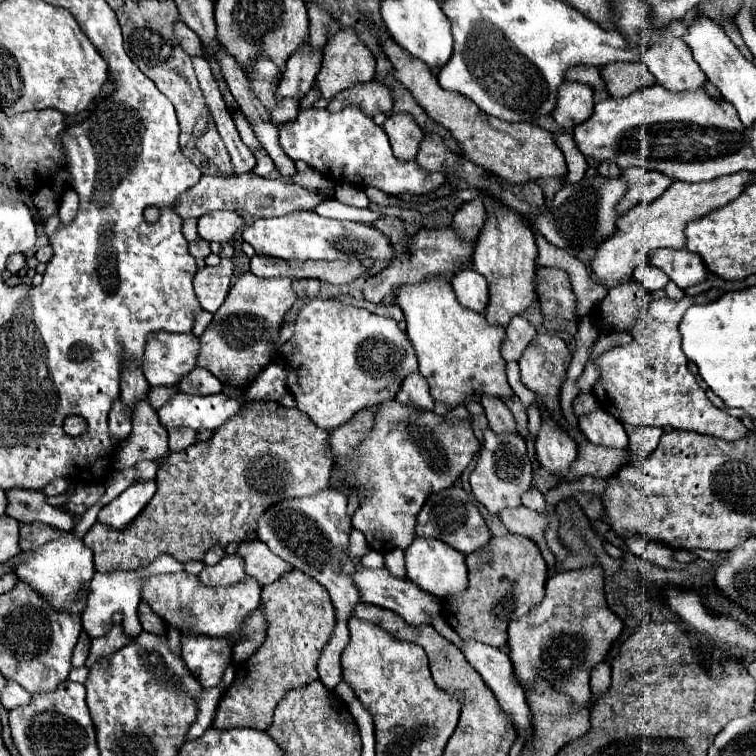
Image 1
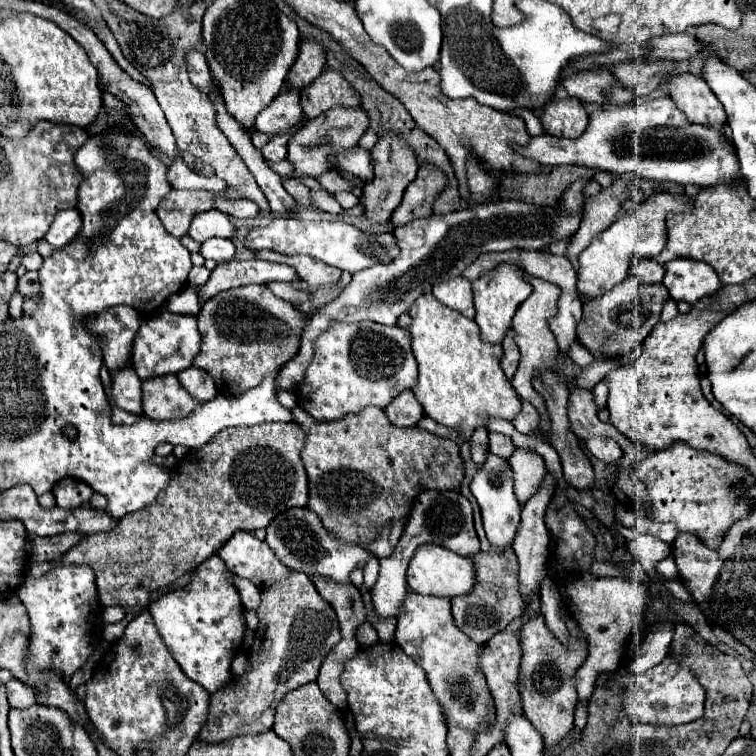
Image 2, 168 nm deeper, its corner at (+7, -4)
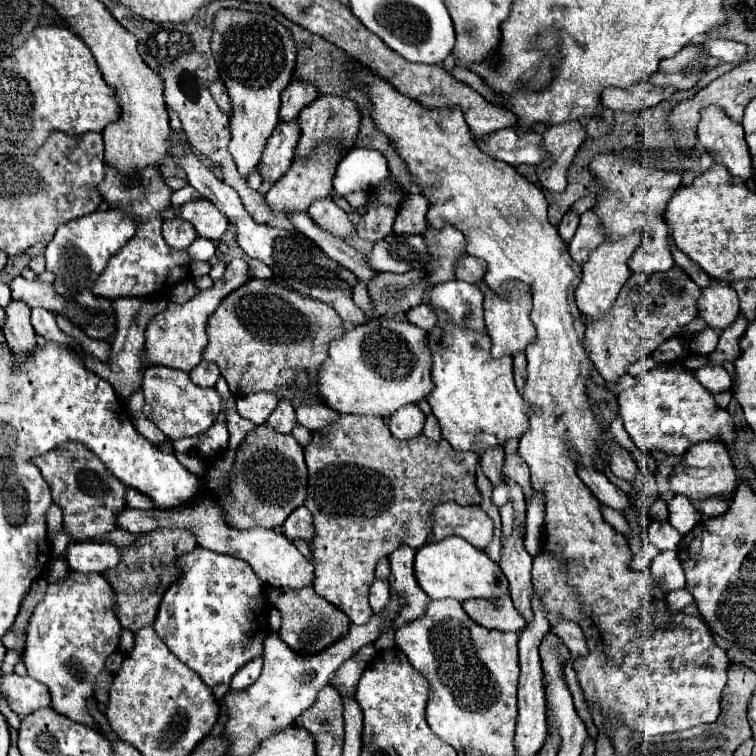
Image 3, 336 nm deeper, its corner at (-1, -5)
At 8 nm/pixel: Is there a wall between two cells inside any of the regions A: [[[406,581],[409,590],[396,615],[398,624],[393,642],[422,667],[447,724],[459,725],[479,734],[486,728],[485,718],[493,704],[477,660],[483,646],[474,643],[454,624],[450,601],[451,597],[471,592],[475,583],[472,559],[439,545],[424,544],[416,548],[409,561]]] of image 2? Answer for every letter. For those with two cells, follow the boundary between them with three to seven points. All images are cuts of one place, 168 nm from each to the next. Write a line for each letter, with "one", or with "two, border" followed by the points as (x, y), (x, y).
A: two, border (409, 590), (413, 589), (421, 594), (449, 598)

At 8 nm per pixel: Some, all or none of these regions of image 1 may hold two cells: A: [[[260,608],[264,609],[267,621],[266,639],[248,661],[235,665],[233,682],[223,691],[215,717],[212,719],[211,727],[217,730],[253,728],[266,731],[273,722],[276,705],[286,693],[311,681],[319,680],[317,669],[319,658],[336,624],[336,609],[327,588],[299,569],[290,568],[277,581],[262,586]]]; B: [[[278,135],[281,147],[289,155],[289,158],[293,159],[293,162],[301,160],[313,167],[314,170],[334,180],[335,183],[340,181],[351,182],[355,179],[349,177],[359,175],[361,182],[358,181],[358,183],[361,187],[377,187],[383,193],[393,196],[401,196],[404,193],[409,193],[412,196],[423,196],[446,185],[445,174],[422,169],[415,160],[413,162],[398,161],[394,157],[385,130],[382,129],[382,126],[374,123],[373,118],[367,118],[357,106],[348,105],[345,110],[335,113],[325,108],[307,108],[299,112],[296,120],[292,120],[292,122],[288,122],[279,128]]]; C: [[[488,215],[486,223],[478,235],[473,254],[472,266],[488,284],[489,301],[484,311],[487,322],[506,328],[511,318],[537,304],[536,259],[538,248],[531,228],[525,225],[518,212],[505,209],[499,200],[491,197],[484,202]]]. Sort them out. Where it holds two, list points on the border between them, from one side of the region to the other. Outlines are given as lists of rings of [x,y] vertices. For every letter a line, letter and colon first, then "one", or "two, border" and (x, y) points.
A: one
B: one
C: one

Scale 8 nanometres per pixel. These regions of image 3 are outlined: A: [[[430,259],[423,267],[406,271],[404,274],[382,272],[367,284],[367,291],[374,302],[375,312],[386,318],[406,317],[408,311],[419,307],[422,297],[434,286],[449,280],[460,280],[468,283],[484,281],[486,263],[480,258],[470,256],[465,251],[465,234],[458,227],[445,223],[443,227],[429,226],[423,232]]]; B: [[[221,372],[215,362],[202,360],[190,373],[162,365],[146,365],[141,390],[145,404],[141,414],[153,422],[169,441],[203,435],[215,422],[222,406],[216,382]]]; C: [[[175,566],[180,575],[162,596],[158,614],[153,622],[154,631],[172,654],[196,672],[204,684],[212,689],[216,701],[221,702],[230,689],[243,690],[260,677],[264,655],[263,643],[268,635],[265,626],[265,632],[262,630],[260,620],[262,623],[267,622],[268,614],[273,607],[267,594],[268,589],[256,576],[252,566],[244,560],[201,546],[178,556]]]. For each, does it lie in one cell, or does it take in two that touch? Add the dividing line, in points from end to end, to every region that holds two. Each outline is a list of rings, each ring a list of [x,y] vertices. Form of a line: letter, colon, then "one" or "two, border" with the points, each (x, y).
A: two, border (466, 253), (453, 265), (456, 278)
B: two, border (189, 373), (189, 377), (196, 384), (203, 387), (214, 387)
C: two, border (262, 657), (248, 661), (231, 678), (229, 684), (231, 688)

